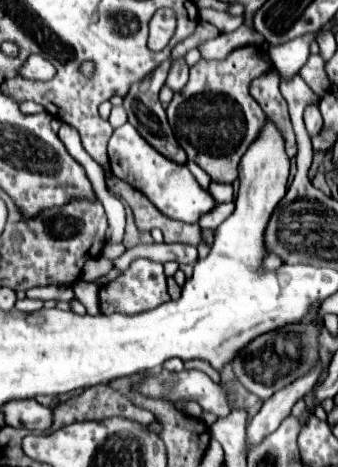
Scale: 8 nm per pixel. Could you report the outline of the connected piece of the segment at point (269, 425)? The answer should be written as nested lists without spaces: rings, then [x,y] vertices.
[[[316,366],[312,372],[298,378],[290,386],[278,390],[272,398],[268,398],[262,404],[260,412],[250,420],[250,424],[246,428],[248,430],[248,446],[258,444],[266,434],[274,432],[280,426],[282,418],[286,418],[286,414],[290,414],[294,402],[298,398],[304,398],[304,394],[312,390],[318,376],[320,376],[320,366]]]

